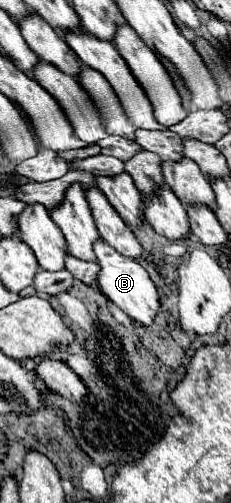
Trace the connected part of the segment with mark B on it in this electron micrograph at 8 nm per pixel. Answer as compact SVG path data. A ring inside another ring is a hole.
M102 239L96 241L94 253L96 253L98 265L100 265L100 273L98 273L98 287L100 287L100 291L114 305L118 305L132 321L136 321L140 325L152 325L156 313L160 311L160 299L158 299L156 285L152 283L148 271L136 259L120 255L116 249L112 249Z

